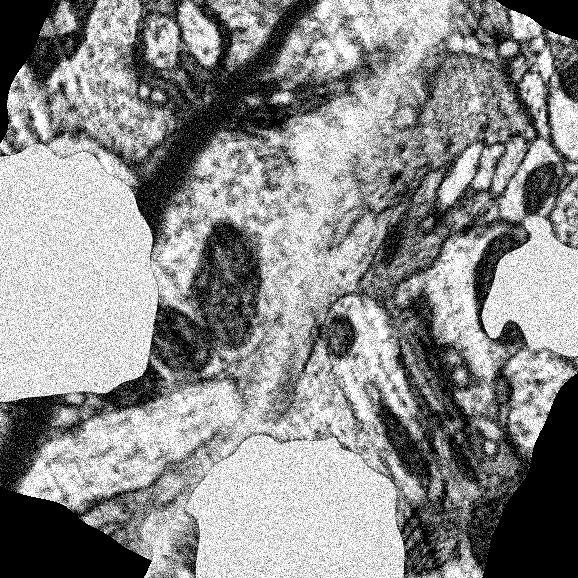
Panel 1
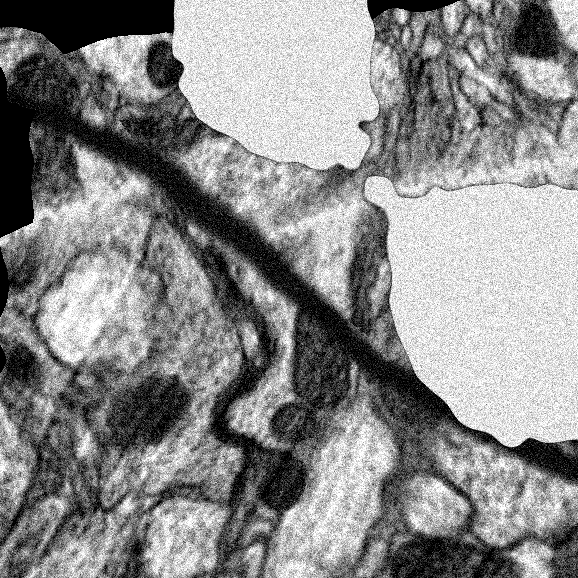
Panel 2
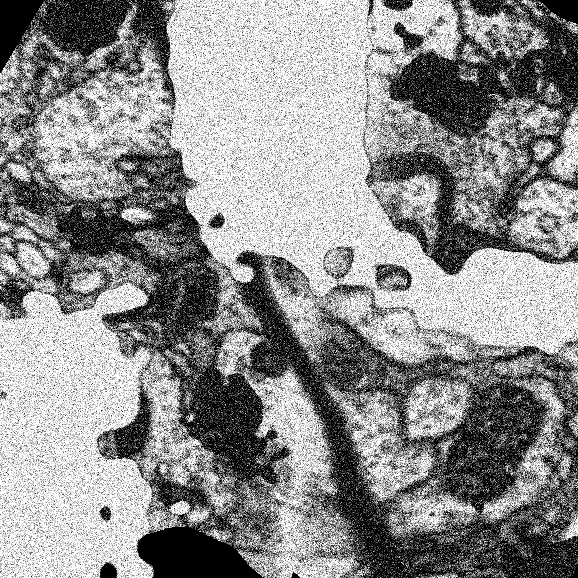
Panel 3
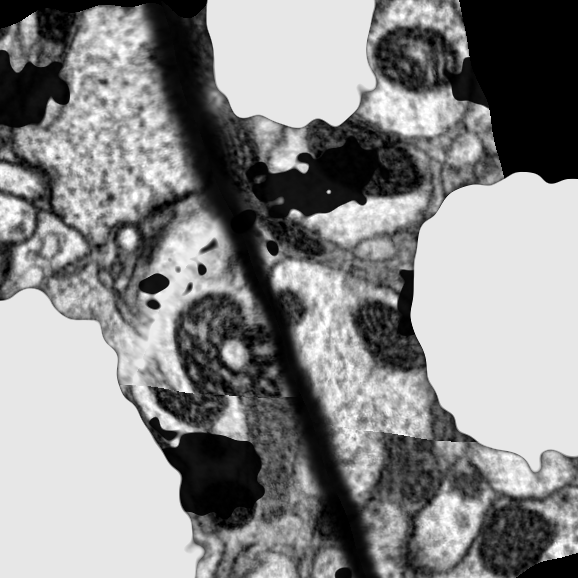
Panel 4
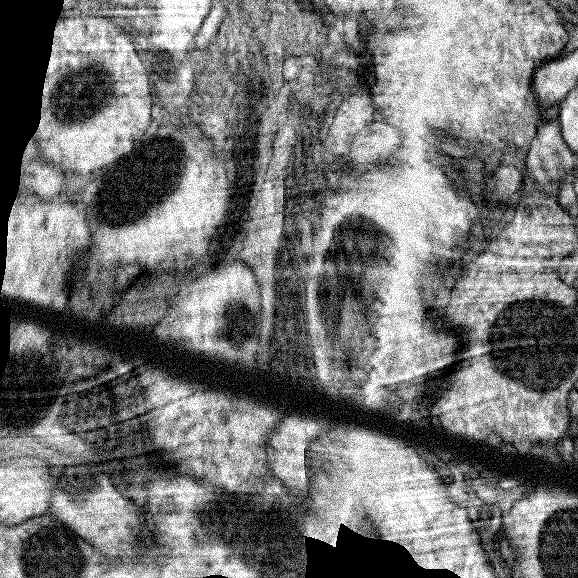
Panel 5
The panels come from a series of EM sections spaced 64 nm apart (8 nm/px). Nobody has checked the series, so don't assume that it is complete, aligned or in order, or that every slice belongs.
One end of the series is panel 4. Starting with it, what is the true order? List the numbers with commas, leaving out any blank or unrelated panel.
4, 5, 1, 2, 3

